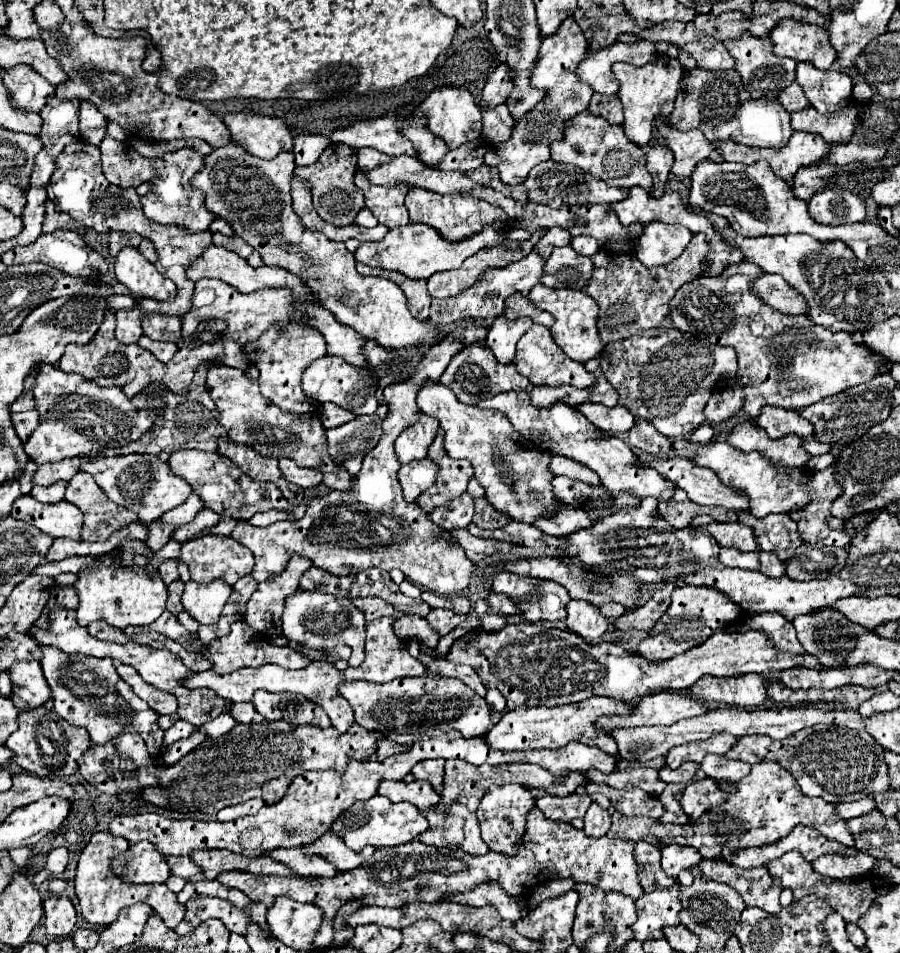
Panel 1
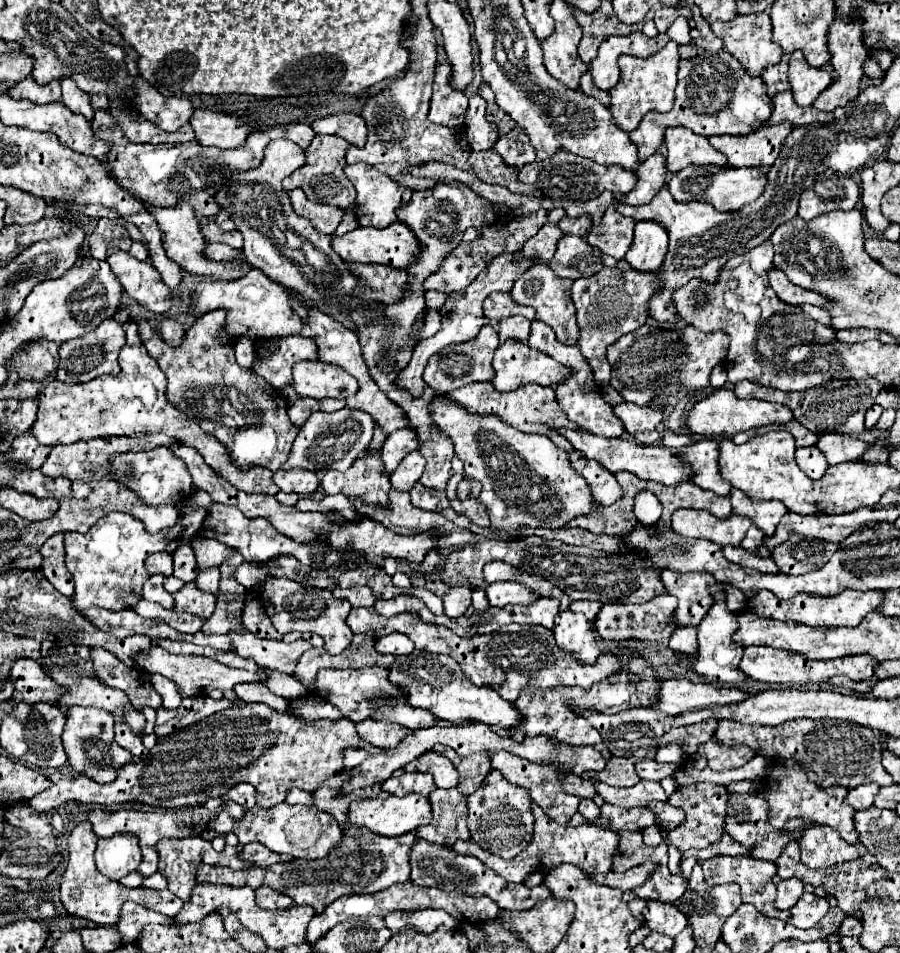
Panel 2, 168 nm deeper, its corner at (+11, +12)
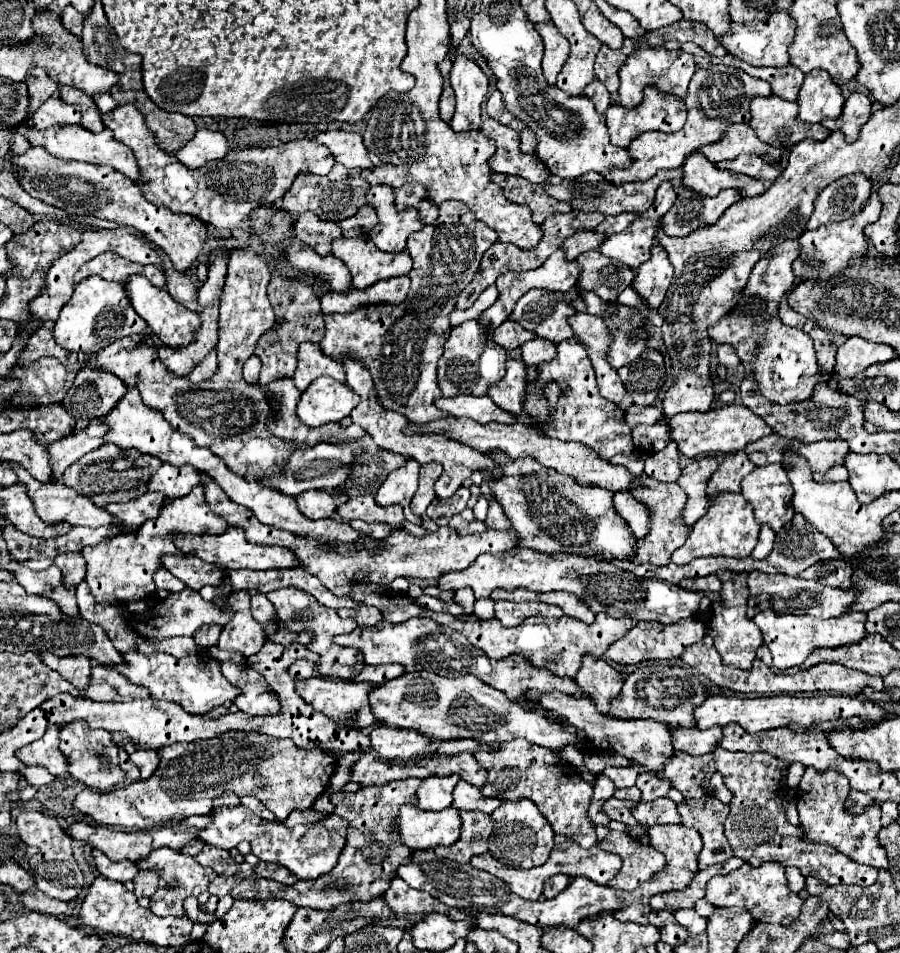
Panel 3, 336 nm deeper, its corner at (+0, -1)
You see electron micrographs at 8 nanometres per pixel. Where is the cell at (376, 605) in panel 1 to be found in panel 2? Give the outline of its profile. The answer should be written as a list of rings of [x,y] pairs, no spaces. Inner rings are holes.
[[[368,587],[336,589],[336,591],[332,591],[332,593],[334,593],[334,597],[338,597],[338,599],[346,599],[346,601],[350,601],[352,607],[368,607],[368,609],[372,609],[374,603],[376,603],[376,599],[374,599],[372,591],[368,591]]]

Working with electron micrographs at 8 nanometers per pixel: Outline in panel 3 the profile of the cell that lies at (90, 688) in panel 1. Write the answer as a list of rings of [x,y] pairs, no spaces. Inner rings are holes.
[[[49,652],[43,654],[43,662],[59,672],[67,682],[71,682],[77,690],[87,688],[89,678],[91,678],[91,660],[87,660],[87,656],[65,656],[65,658],[57,658]]]

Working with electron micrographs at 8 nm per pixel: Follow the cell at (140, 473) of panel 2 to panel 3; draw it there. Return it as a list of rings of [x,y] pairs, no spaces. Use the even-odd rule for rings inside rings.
[[[163,464],[149,480],[147,490],[149,492],[163,492],[167,496],[167,500],[185,496],[191,492],[193,486],[199,484],[199,472],[195,472],[195,468],[191,466],[171,466],[171,464]]]

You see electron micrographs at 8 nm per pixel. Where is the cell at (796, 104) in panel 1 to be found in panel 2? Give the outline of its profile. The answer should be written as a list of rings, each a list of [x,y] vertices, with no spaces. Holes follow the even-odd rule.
[[[782,57],[780,63],[768,65],[760,75],[768,87],[768,95],[776,95],[780,91],[788,91],[788,57]]]

